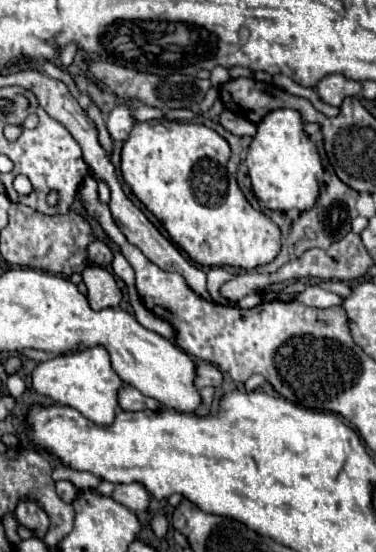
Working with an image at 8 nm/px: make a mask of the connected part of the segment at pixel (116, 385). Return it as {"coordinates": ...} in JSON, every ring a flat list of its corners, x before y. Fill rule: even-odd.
{"coordinates":[[100,345,38,363,32,371,32,387,40,395,46,395,60,405,74,407,86,419,90,419,98,425,110,425,114,421,116,411,120,409,118,407,118,389,122,387,122,379,112,369,108,351]]}

